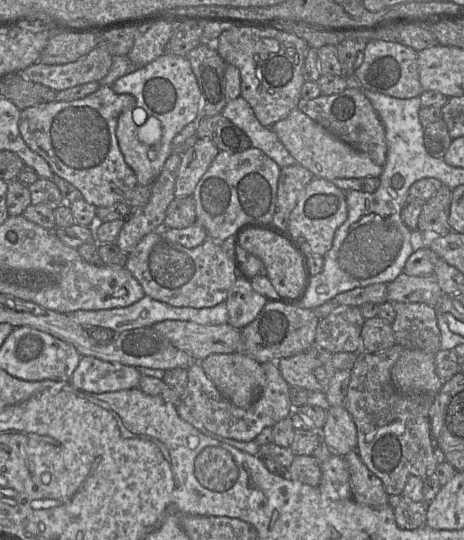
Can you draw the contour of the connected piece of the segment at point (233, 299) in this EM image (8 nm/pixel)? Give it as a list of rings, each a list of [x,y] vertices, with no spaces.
[[[237,278],[225,303],[229,314],[228,324],[241,330],[258,316],[267,300],[251,284]]]

